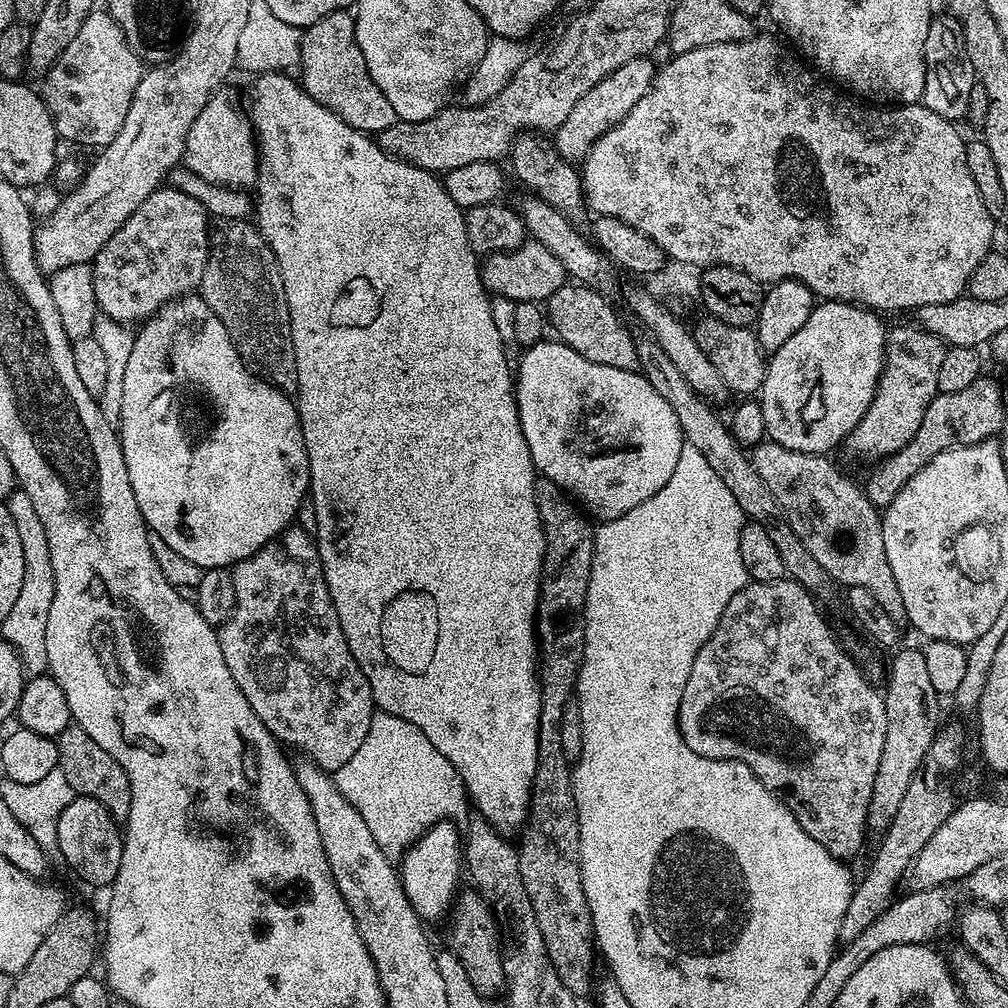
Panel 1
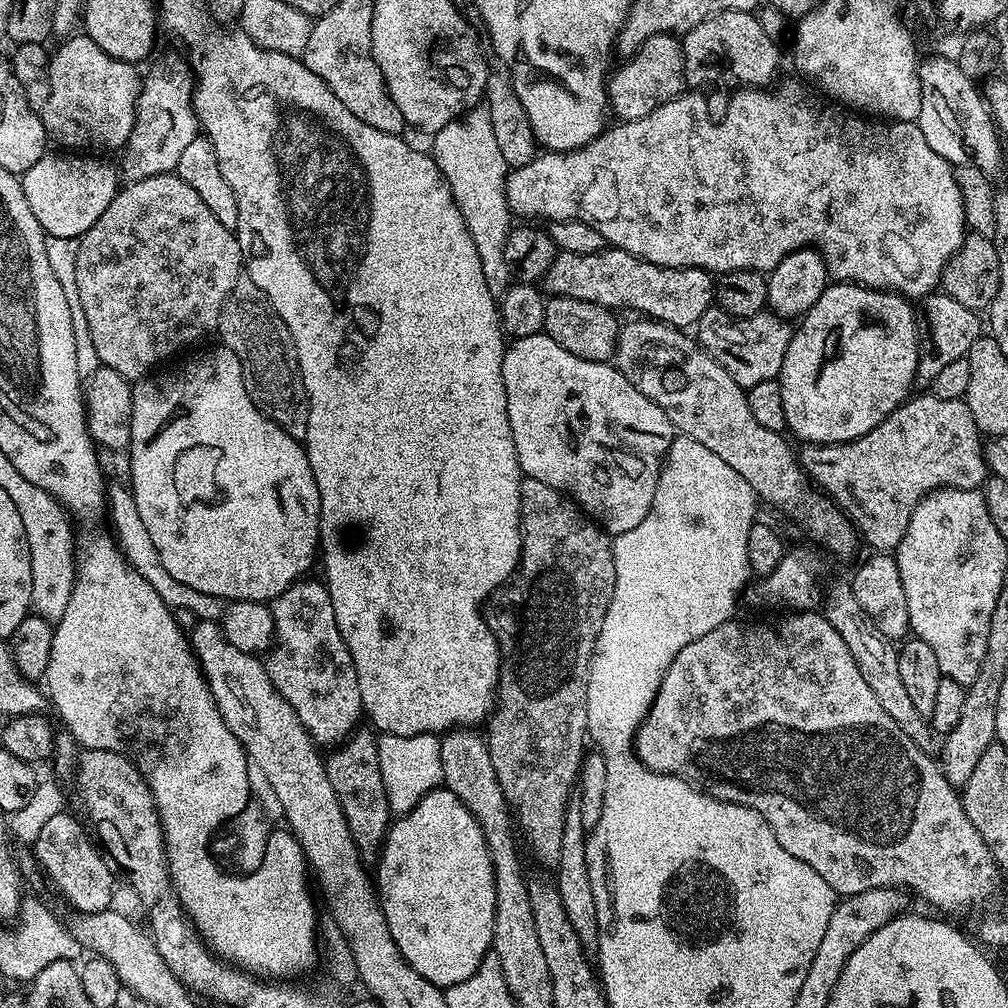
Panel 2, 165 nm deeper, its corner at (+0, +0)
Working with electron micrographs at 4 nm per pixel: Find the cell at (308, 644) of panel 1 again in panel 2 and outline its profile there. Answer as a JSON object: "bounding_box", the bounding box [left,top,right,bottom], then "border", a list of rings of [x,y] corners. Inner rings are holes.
{"bounding_box":[266,578,364,746],"border":[[[305,578],[271,601],[276,639],[266,656],[272,685],[290,702],[317,745],[339,746],[357,731],[364,707],[350,650],[338,630],[327,584]]]}

